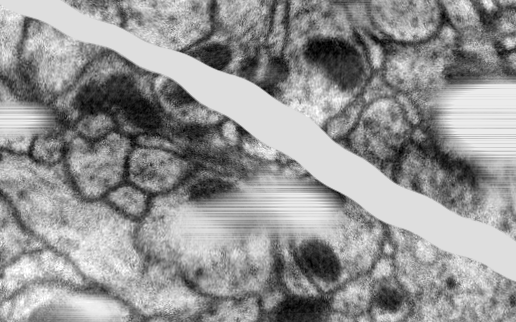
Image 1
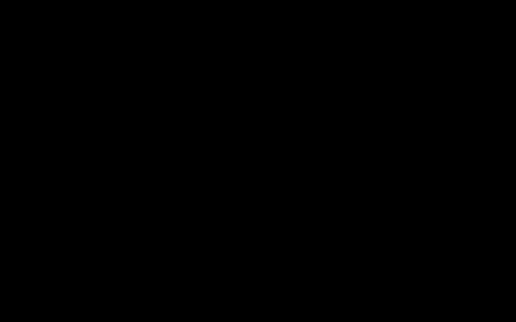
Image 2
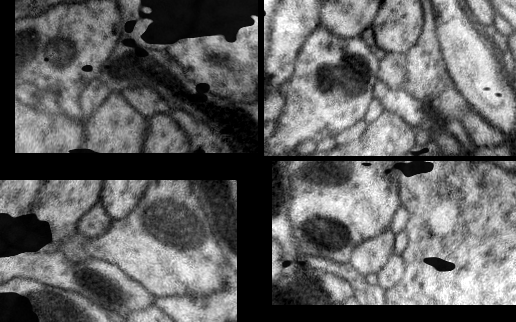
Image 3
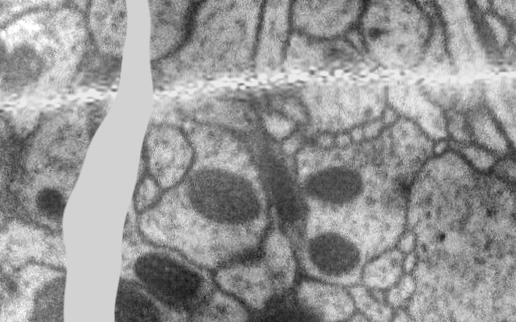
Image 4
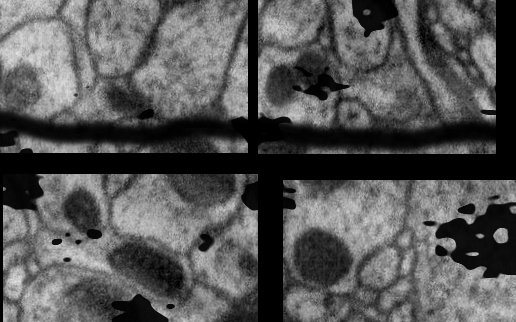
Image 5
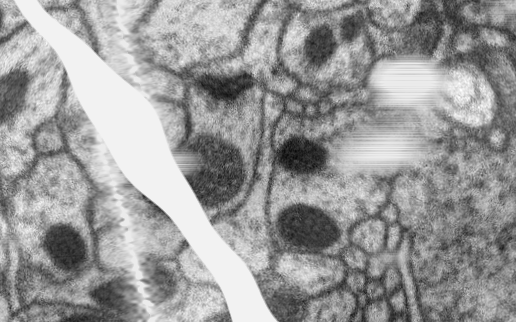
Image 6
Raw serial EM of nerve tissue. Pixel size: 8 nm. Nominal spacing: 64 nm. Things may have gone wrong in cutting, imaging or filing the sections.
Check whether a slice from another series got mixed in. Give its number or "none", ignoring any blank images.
none

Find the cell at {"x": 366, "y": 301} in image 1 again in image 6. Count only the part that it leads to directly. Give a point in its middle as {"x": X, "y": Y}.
{"x": 372, "y": 237}

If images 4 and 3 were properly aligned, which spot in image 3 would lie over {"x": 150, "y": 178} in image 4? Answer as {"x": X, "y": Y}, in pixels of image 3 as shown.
{"x": 97, "y": 206}

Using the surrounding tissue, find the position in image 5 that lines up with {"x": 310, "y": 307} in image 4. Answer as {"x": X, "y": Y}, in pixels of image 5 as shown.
{"x": 303, "y": 314}

